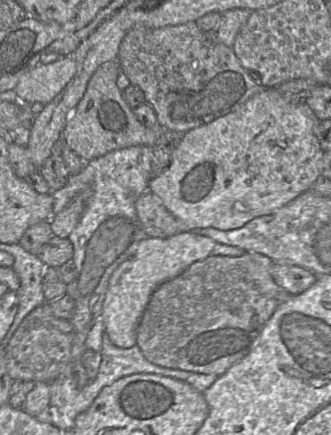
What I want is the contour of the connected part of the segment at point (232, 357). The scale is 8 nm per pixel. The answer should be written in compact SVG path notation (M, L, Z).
M245 252L243 255L237 257L210 255L203 260L194 262L180 275L165 281L154 290L137 327L136 345L141 349L145 358L157 366L203 374L221 375L225 373L250 351L265 323L270 319L275 310L290 296L272 277L271 270L273 263L273 260L269 257L256 252Z

